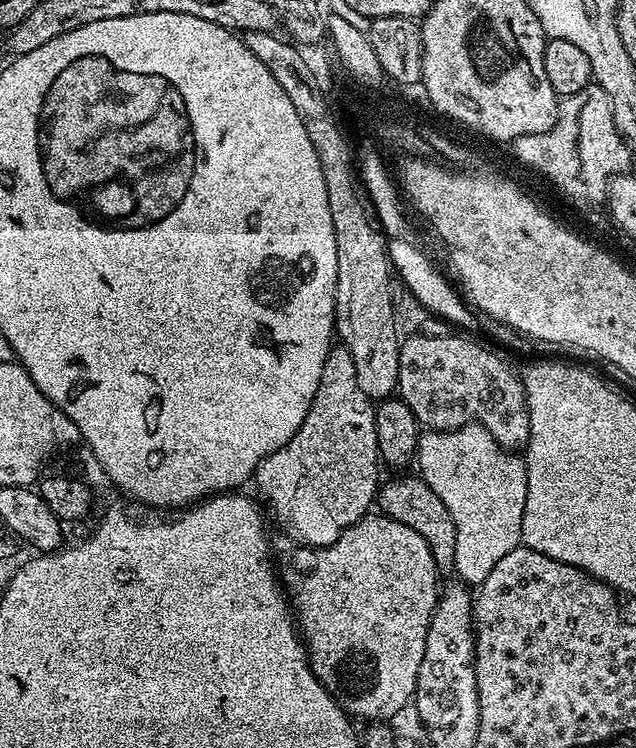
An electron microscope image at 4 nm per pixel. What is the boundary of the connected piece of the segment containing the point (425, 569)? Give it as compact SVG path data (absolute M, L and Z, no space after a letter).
M369 514L362 517L357 524L350 525L330 546L325 548L297 547L297 552L278 568L279 579L286 589L287 599L291 603L304 646L308 650L308 663L312 666L312 673L316 675L318 682L322 682L325 690L335 698L337 704L353 718L357 715L393 716L396 718L407 704L409 707L413 703L418 682L418 666L422 666L422 654L426 654L426 634L438 599L438 584L436 588L438 571L426 540L410 526L394 521L388 515L377 515Z

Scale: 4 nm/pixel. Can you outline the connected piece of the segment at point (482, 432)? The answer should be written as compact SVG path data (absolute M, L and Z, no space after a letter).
M481 424L452 432L425 431L416 448L419 475L442 500L457 528L454 572L463 583L479 586L510 550L521 547L522 514L526 510L528 466L515 451L503 448Z

